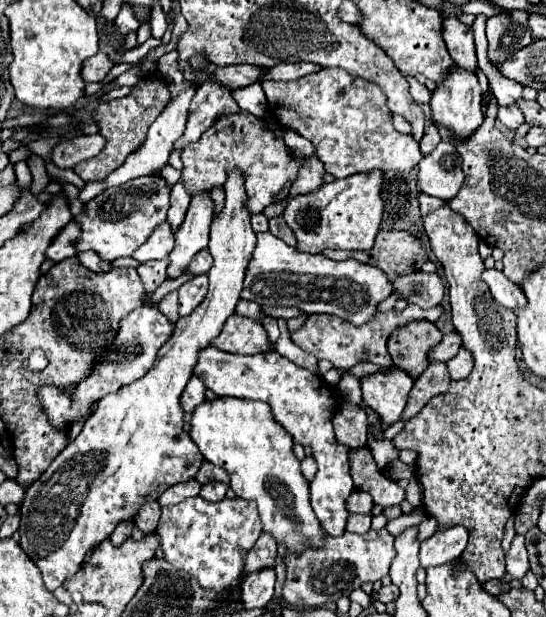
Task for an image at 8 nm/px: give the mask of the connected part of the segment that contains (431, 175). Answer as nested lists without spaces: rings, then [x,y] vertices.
[[[442,141],[430,155],[418,163],[418,189],[432,197],[450,201],[464,181],[460,155],[456,147]]]

